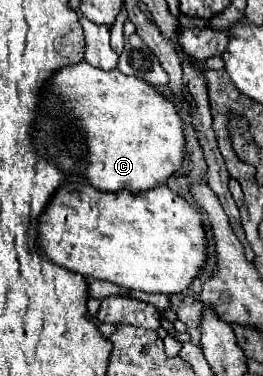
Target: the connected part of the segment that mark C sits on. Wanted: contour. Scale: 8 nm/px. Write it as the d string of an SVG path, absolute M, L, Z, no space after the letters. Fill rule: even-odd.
M86 61L60 69L44 93L36 147L54 157L64 171L82 175L102 191L146 191L174 175L186 157L182 119L164 93L118 69L104 71ZM68 121L86 135L88 155L76 161L64 149L60 131Z

